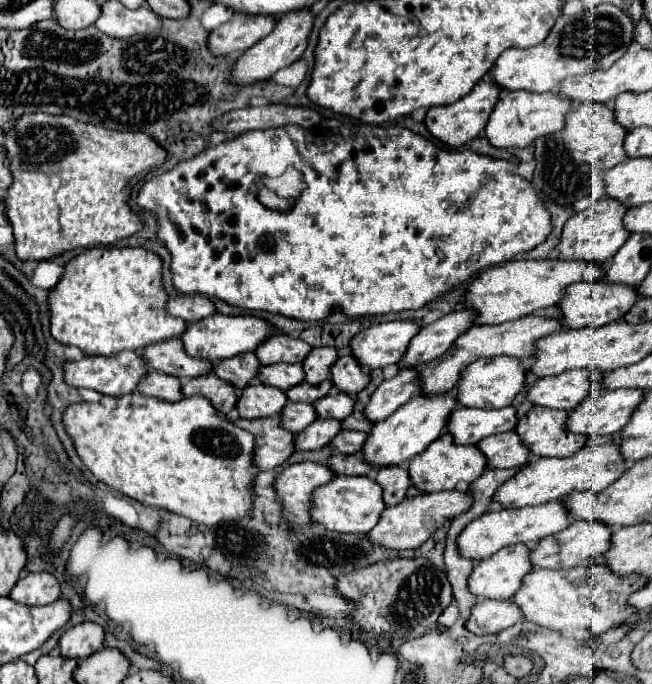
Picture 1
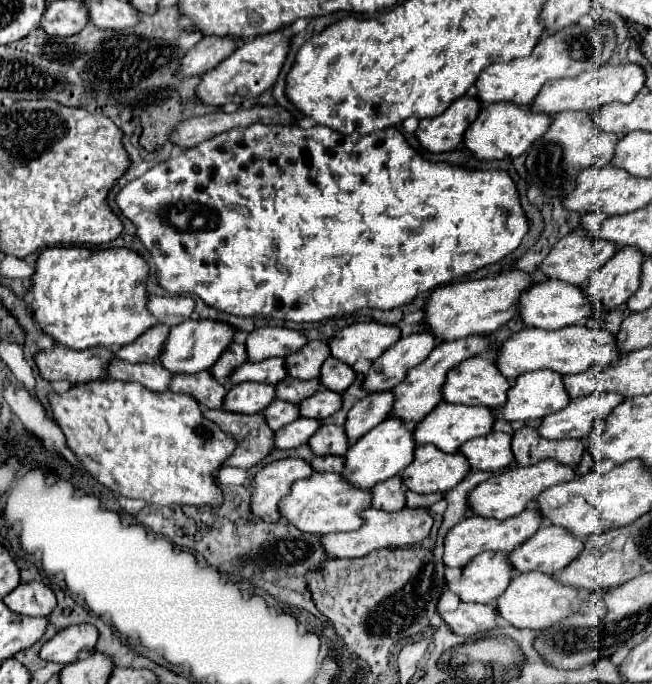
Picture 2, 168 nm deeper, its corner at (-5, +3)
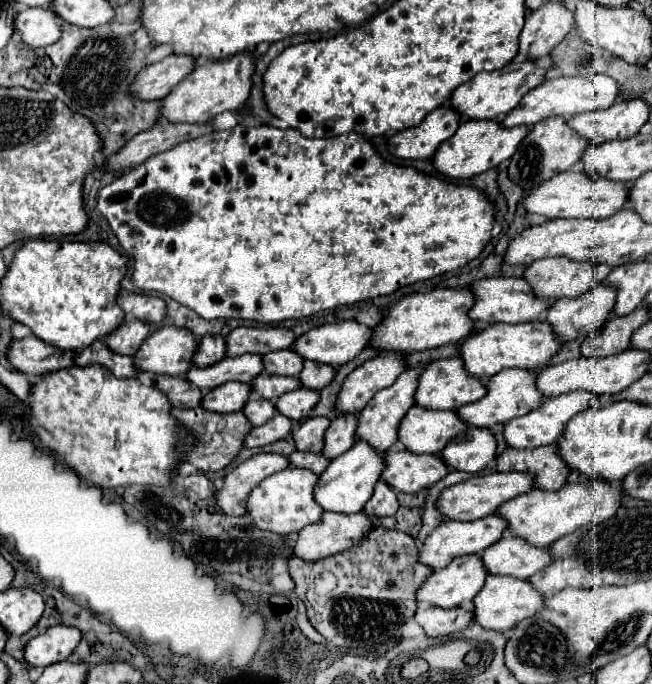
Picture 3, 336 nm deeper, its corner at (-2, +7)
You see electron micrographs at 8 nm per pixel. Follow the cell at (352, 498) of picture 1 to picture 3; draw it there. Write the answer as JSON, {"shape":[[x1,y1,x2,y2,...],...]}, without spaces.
{"shape":[[288,468,278,474,268,476,260,486,256,486,246,502,248,514,254,518,254,524,262,530,272,530,278,534,294,534,300,532,308,524,320,522,324,510,316,506,316,500,312,498,312,490,316,486,318,474,304,470,304,468]]}

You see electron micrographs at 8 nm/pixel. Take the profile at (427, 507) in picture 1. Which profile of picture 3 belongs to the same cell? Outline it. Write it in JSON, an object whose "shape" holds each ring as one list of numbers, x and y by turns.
{"shape":[[362,510,356,514,324,512,320,524,306,526,298,534,294,554,302,560,328,558,356,546,356,542,364,542,368,530,374,530,374,522]]}

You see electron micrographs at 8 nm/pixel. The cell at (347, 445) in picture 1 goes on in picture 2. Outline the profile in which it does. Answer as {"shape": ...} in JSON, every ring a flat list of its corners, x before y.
{"shape":[[335,424,319,426,319,430,309,438,307,444,315,456,327,456,327,454,343,456,349,448,349,442,347,442,347,436,343,434,343,428,335,426]]}

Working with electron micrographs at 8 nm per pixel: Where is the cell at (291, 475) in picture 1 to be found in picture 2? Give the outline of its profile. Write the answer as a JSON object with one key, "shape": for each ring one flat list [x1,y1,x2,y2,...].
{"shape":[[285,458,271,464,265,464,253,476,253,492,251,492,251,514,261,518,263,522,279,522,279,498,287,494,291,484,299,478,311,476,311,466,305,460]]}

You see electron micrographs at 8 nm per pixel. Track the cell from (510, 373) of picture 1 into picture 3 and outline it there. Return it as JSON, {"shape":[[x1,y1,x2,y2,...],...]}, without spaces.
{"shape":[[460,358,434,360,422,372,414,398,422,408,456,410,456,406,484,398,484,384,464,370]]}

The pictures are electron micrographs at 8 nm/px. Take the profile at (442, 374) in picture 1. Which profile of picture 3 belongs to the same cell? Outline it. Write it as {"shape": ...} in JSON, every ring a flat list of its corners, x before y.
{"shape":[[422,362,414,368,406,368,392,386,380,390,372,398,372,402,368,402,368,406,358,414,356,438,370,442,376,450,388,450,398,440,398,426,400,426,406,410,414,406,412,394,416,394,416,378,420,378,420,370,424,370,424,366,428,366,428,362]]}

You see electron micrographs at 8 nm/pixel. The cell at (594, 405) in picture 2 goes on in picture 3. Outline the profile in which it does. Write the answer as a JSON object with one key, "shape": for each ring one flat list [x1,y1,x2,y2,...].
{"shape":[[586,390,578,392,568,392,560,394,556,398,546,398,544,404,538,410,528,412,526,416,514,418,512,422,504,424,504,436,508,446,512,448,532,448,532,446,546,446,546,444,556,444,560,440,560,434,564,426,582,410,592,408,592,402,596,402,596,394,588,394]]}

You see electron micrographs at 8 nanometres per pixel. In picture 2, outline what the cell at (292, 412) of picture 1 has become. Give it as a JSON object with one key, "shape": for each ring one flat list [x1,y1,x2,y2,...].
{"shape":[[273,400,263,410,263,416,265,416,265,422,271,430,279,430,279,428,283,428,299,418,299,408,297,408,297,404,291,404,291,402]]}

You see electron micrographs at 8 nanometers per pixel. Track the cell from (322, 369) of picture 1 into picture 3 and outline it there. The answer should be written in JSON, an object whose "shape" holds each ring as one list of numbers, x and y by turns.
{"shape":[[292,348,268,352,264,356,264,368,270,374,298,376,300,370,302,370,302,366,304,366,304,358,300,358,300,354,296,354]]}

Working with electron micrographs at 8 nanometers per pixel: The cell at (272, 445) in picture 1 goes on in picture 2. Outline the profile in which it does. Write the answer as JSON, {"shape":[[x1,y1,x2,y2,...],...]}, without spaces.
{"shape":[[223,408,203,410,203,416,215,422,227,436,235,438,235,452,223,462,223,466,251,468,271,452,273,430,267,426,263,414,235,414]]}

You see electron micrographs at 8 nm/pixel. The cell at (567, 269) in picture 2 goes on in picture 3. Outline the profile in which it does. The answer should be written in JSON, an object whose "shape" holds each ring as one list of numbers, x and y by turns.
{"shape":[[540,258,532,262,524,278,540,298,580,296,594,282,592,262,568,262,568,258]]}

